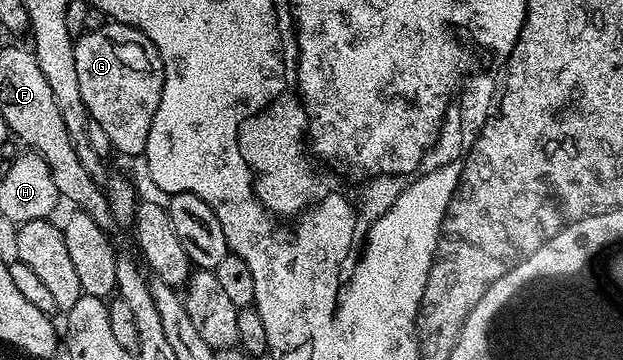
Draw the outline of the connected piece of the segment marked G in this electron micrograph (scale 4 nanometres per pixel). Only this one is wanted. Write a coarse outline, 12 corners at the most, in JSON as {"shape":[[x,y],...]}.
{"shape":[[108,23],[73,42],[89,120],[140,158],[163,95],[151,39]]}

